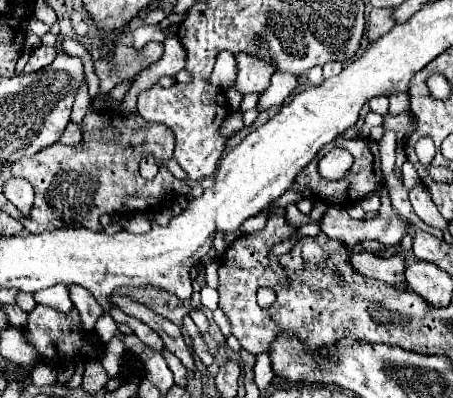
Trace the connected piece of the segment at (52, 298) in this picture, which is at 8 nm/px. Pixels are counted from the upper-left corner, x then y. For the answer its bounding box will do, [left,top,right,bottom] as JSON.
[34,284,74,312]

